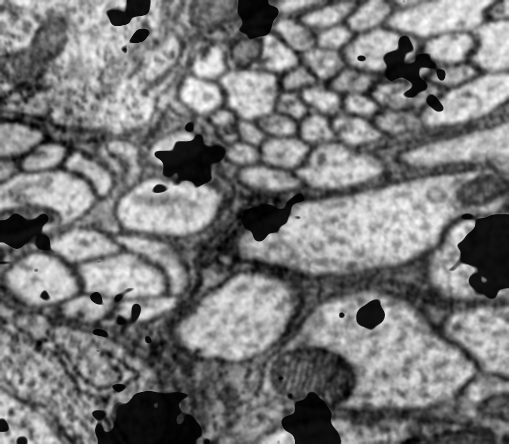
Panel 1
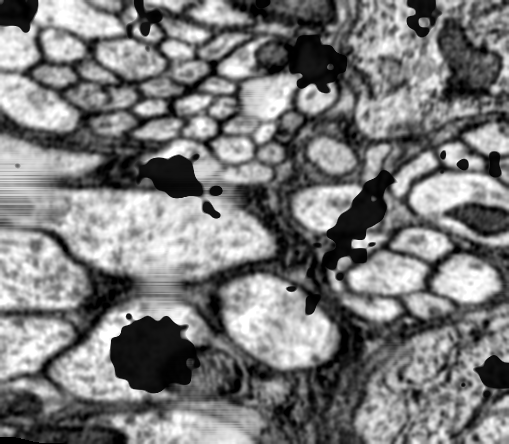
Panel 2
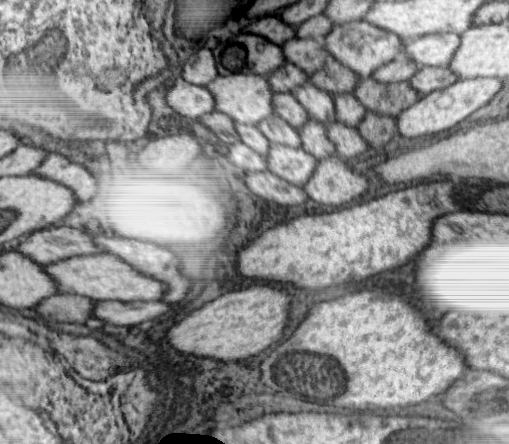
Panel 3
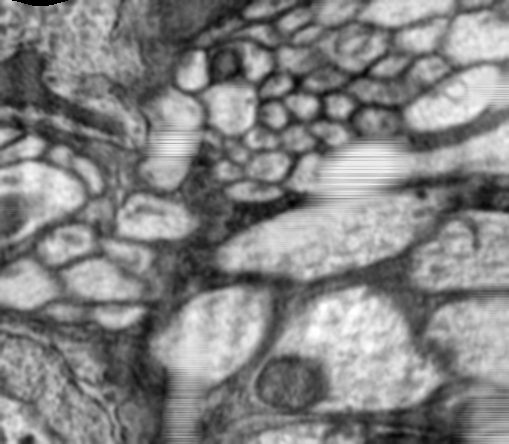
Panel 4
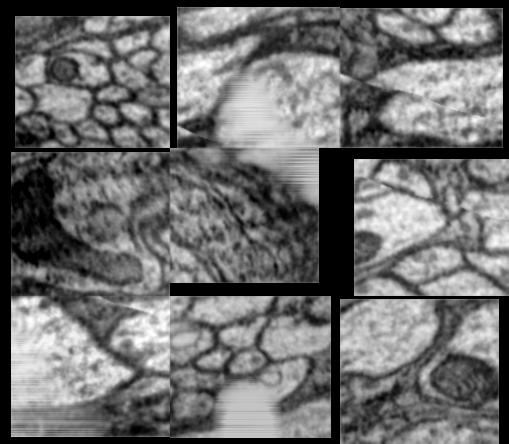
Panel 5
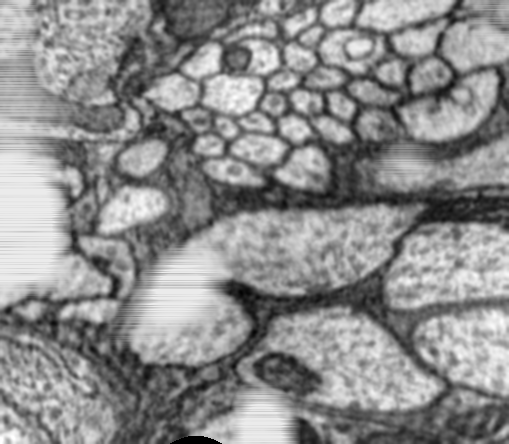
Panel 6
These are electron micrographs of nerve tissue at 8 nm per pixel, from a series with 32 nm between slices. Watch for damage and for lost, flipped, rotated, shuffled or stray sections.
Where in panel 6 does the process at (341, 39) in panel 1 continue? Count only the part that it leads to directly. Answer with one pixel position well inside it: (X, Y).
(310, 37)

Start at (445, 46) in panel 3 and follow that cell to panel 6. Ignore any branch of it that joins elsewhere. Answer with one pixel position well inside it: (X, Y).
(416, 42)

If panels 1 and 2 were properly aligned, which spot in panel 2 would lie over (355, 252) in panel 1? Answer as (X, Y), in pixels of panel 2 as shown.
(148, 258)

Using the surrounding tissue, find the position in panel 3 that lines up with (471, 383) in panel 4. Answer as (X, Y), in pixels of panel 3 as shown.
(477, 375)

